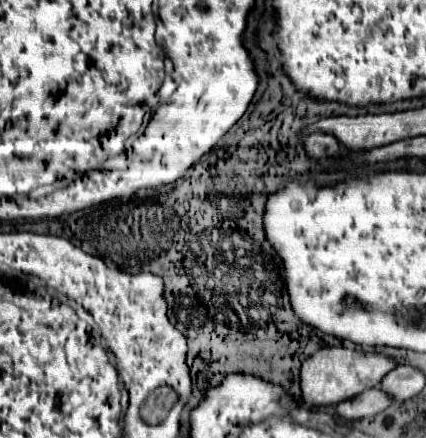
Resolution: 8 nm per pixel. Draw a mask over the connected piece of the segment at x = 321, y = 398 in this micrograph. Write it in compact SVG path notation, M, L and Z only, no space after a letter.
M322 348L302 364L302 400L308 406L336 406L338 402L354 398L364 390L376 388L380 384L380 378L392 368L396 368L396 362L378 352L362 352L352 348Z

